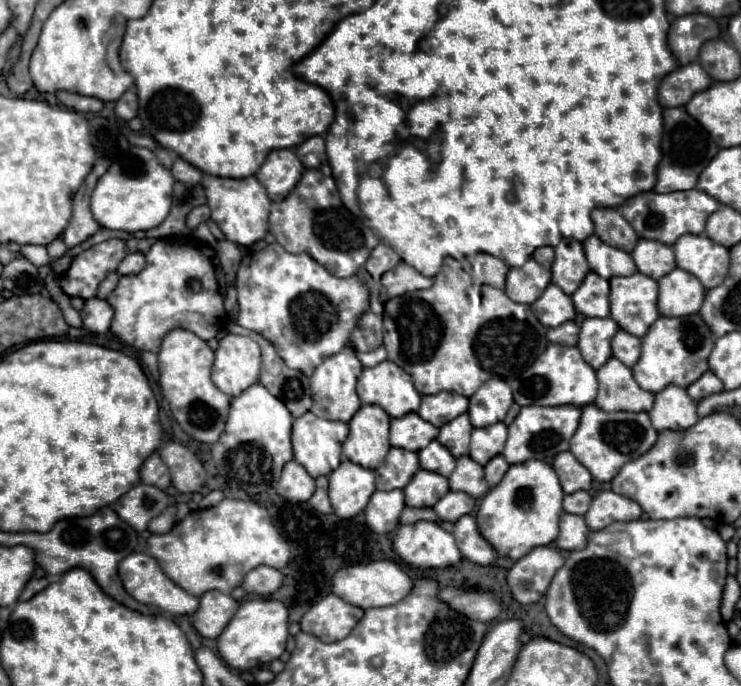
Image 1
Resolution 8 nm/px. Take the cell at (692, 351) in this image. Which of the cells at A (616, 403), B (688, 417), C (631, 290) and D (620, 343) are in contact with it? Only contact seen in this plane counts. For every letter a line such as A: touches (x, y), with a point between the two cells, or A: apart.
A: touches (638, 383)
B: touches (669, 385)
C: touches (649, 327)
D: touches (640, 353)

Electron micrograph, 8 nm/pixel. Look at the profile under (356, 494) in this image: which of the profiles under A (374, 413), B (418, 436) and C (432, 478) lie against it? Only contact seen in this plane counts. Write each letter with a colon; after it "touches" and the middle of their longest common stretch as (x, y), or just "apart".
A: touches (358, 464)
B: apart
C: apart

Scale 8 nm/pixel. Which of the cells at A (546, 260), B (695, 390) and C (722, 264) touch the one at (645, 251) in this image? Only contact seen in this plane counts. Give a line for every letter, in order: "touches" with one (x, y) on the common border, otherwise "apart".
A: apart
B: apart
C: touches (674, 256)

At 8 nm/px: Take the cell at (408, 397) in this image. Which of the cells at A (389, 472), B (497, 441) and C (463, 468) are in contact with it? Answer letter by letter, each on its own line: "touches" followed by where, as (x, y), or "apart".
A: apart
B: apart
C: apart

